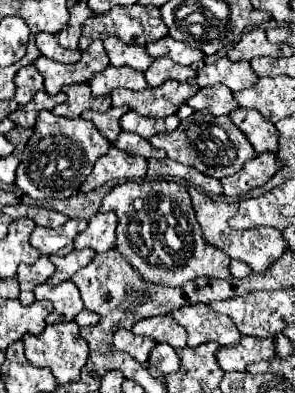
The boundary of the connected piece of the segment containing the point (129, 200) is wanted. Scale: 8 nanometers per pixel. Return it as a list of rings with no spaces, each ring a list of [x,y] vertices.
[[[149,179],[127,181],[105,195],[101,211],[117,213],[119,225],[115,249],[131,261],[145,281],[163,287],[181,287],[197,277],[231,277],[231,259],[203,239],[185,185]]]

